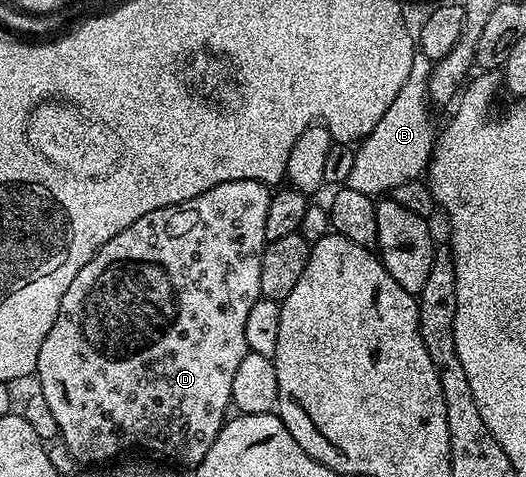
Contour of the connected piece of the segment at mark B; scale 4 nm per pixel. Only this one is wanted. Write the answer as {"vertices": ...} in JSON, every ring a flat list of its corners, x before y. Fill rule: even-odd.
{"vertices":[[416,54,413,69,401,93,393,97,393,105,385,109,385,117,373,125,373,129,355,147,353,170,349,172,346,186,372,197,383,197,392,193,399,185,418,180,431,162,431,150,435,148,437,127,431,124,432,104,427,98,427,82,433,66,432,60]]}

